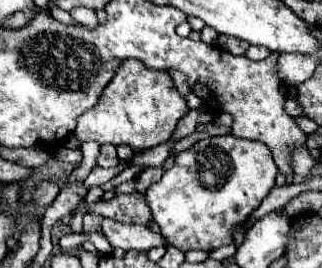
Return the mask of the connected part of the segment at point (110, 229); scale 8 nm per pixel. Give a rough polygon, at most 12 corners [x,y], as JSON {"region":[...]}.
{"region":[[102,222],[114,248],[148,252],[166,238],[148,224]]}

